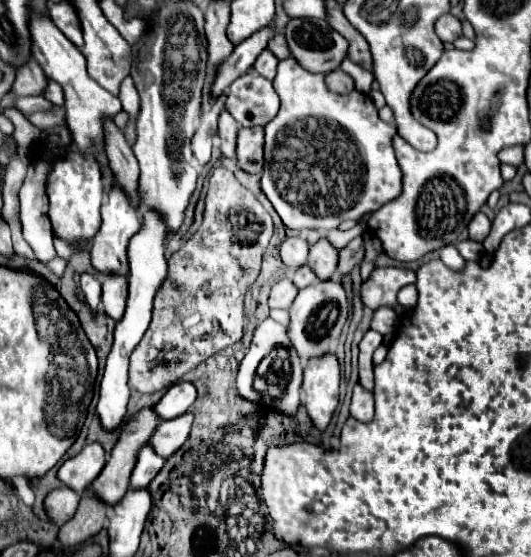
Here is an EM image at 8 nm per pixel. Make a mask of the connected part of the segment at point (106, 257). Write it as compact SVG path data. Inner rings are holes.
M113 183L113 191L107 191L103 197L103 205L101 205L101 229L97 231L97 235L93 237L91 243L91 265L97 273L101 275L129 275L129 261L127 261L127 245L129 239L139 231L141 227L141 215L147 211L147 207L141 203L139 209L133 209L129 199L125 199L125 193L121 191L121 187L117 187L117 183Z

